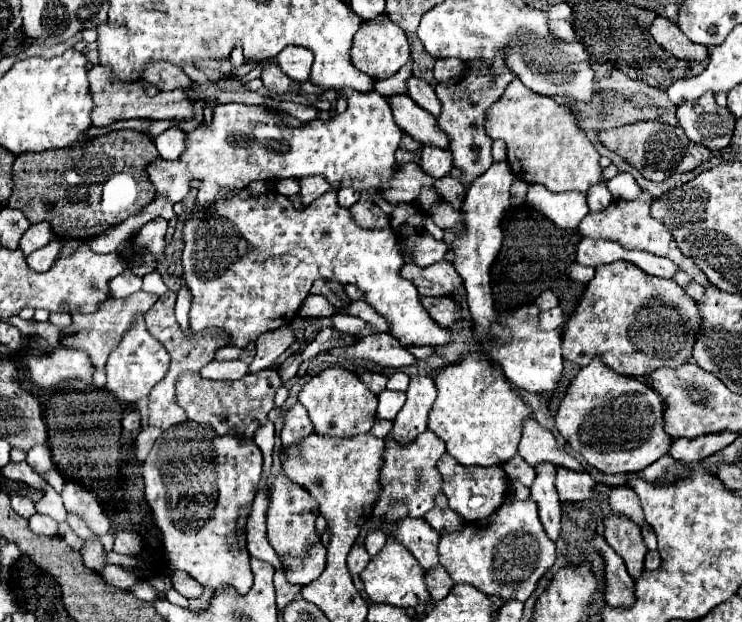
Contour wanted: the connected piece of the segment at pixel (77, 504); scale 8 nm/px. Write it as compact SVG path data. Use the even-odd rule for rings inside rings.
M67 482L63 492L63 504L67 508L67 512L77 514L81 520L85 520L85 524L95 532L95 534L109 534L113 524L109 520L109 516L105 514L103 506L95 500L95 496L91 492L87 492L83 486Z

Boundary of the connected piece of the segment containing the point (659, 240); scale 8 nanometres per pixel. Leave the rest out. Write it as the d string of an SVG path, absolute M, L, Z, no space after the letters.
M641 192L639 198L631 200L631 202L623 202L623 200L615 200L607 210L603 212L589 212L581 224L579 224L579 232L585 238L607 238L607 240L615 240L621 246L627 246L629 250L645 250L649 254L655 256L667 256L669 254L669 244L671 244L671 234L667 232L667 228L659 222L653 220L649 216L649 200L653 196L649 192Z

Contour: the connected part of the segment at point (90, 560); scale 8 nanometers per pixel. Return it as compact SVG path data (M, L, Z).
M85 540L81 548L83 564L95 572L101 572L109 562L107 562L107 550L99 540Z

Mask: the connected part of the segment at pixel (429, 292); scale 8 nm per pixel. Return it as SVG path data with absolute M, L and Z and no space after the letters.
M441 260L427 268L405 264L401 268L401 276L411 280L417 286L421 296L433 296L433 298L451 296L453 292L465 288L453 262L447 262L447 260Z

